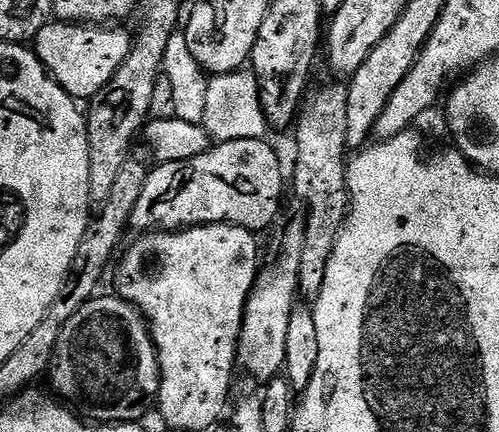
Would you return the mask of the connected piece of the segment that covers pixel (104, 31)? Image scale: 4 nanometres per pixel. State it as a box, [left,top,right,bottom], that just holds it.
[34,18,133,102]

